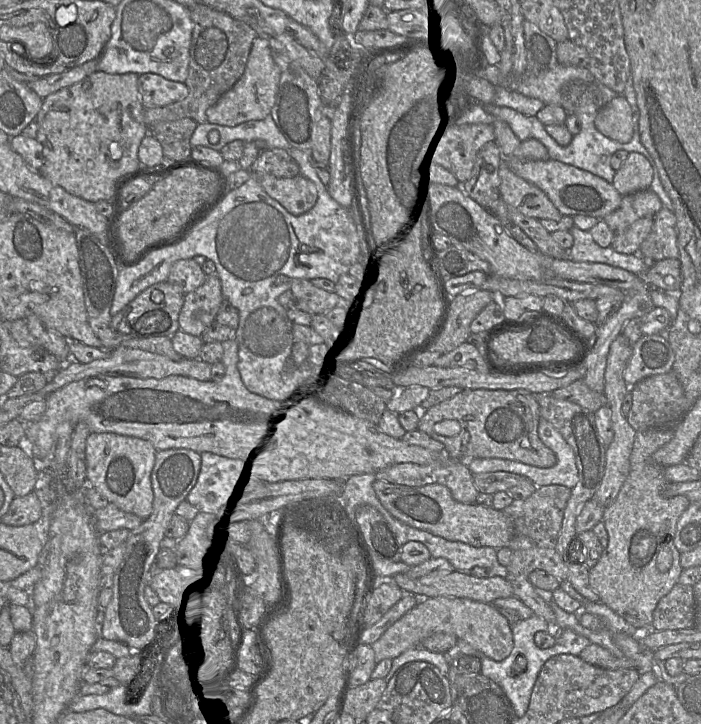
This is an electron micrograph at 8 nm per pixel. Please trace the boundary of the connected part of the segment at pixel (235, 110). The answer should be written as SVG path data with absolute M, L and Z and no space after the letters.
M257 36L253 42L245 70L238 81L207 109L209 123L234 127L250 120L264 119L272 109L280 80L280 69L273 59L267 40Z

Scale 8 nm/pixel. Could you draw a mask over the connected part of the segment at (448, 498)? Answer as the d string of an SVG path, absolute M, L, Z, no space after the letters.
M377 480L372 485L381 505L399 521L449 541L459 541L474 547L508 547L513 537L513 525L503 512L479 504L456 501L442 484L409 487Z

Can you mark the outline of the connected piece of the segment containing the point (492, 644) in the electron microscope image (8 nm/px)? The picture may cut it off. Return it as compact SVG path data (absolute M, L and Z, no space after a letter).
M432 597L422 599L370 645L375 662L393 659L408 649L421 647L425 638L440 632L454 635L497 662L506 659L514 646L511 625L493 604L467 598Z

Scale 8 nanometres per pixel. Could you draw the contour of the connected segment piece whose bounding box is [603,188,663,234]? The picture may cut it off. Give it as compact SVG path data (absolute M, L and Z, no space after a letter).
M649 188L623 196L620 206L603 221L616 234L640 218L655 216L662 207L659 197Z

